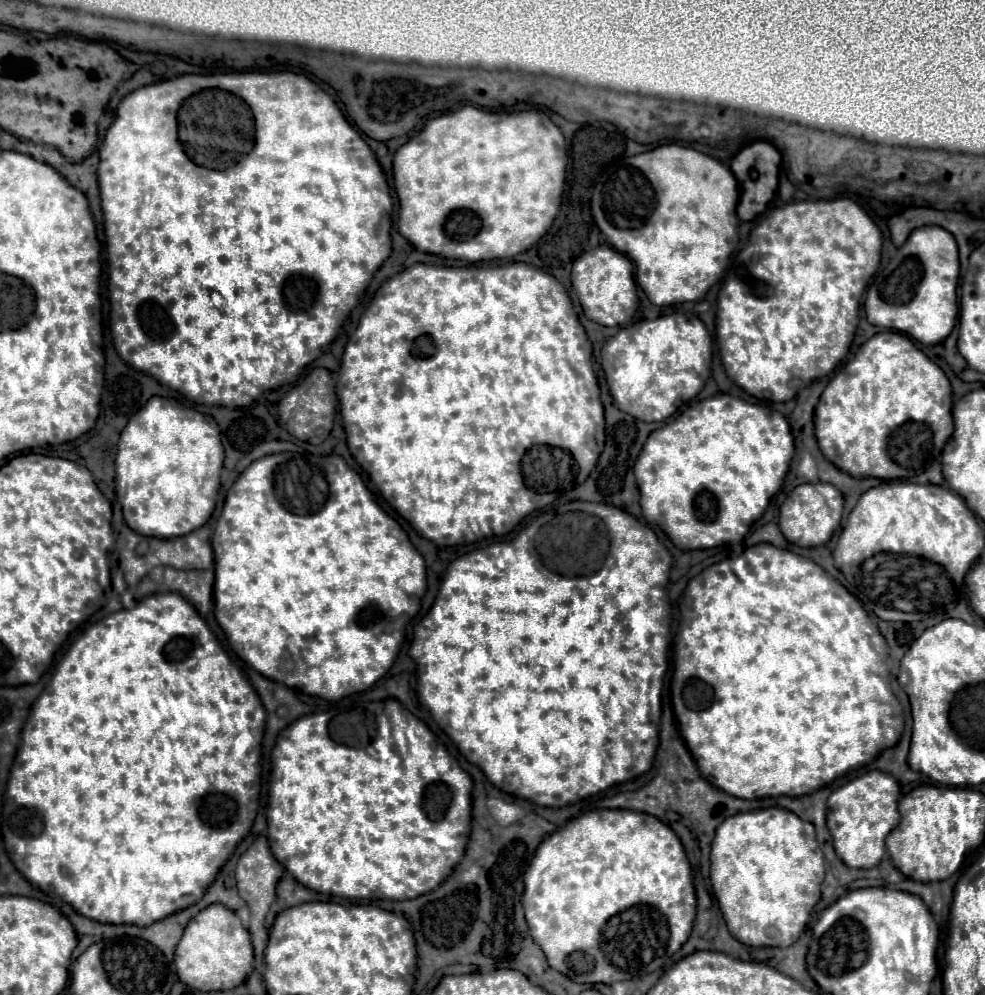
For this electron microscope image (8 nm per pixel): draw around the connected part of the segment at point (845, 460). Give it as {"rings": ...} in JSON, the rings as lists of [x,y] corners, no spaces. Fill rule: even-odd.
{"rings":[[[894,331],[876,333],[826,385],[814,411],[814,427],[820,451],[840,471],[852,477],[912,479],[938,461],[944,443],[952,435],[950,381],[906,335]]]}

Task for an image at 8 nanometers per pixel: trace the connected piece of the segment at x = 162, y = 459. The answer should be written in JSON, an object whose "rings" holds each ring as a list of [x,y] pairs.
{"rings":[[[152,397],[124,427],[116,453],[116,494],[128,527],[156,539],[176,539],[202,527],[216,505],[224,449],[210,415]]]}

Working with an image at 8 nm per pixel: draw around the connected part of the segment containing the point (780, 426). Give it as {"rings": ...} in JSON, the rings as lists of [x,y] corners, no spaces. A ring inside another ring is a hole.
{"rings":[[[718,393],[718,395],[702,401],[692,402],[684,412],[664,424],[664,427],[650,433],[648,441],[644,443],[644,447],[640,451],[640,457],[636,459],[634,475],[636,475],[638,489],[640,489],[642,515],[648,523],[656,523],[670,537],[670,541],[680,549],[710,549],[710,547],[718,547],[718,545],[726,545],[726,543],[740,543],[749,534],[749,531],[752,531],[752,526],[762,519],[773,497],[778,492],[783,492],[784,478],[788,467],[790,467],[792,455],[794,455],[794,439],[792,439],[788,421],[784,419],[782,413],[768,409],[768,407],[762,407],[762,405],[752,405],[744,399],[724,395],[724,393]]]}

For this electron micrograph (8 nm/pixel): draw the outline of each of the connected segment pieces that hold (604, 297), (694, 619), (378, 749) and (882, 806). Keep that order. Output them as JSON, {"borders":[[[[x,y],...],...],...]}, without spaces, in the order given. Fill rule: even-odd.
{"borders":[[[[600,245],[600,247],[580,255],[572,267],[572,287],[582,303],[584,315],[590,321],[596,321],[596,323],[608,325],[608,327],[630,323],[630,319],[636,311],[636,301],[638,301],[636,283],[634,283],[632,273],[634,273],[632,261],[624,253],[620,253],[608,245]]],[[[758,543],[751,547],[747,547],[742,554],[738,557],[727,558],[719,563],[704,569],[700,575],[696,575],[692,579],[682,595],[682,605],[680,605],[680,613],[682,613],[682,631],[678,633],[676,637],[676,643],[674,643],[674,715],[678,719],[678,727],[680,727],[680,735],[688,747],[688,751],[692,753],[700,773],[710,781],[714,783],[718,789],[722,789],[724,793],[732,795],[732,797],[738,797],[738,799],[762,799],[762,797],[778,797],[778,795],[788,795],[788,797],[800,797],[800,795],[808,795],[808,793],[814,793],[816,789],[832,783],[836,777],[844,775],[846,771],[854,769],[854,767],[862,767],[870,761],[874,761],[882,751],[886,748],[893,747],[900,739],[902,729],[904,729],[903,709],[900,705],[900,701],[894,697],[894,693],[890,691],[890,677],[898,677],[901,658],[892,657],[887,654],[886,640],[879,632],[876,624],[873,622],[869,613],[865,610],[860,600],[846,591],[834,577],[830,577],[820,565],[816,565],[814,561],[801,555],[790,553],[786,549],[778,549],[774,545],[768,545],[768,543]]],[[[396,699],[384,701],[374,739],[368,729],[370,721],[374,719],[366,711],[362,711],[360,721],[358,709],[336,715],[330,725],[324,713],[314,713],[296,719],[278,735],[272,749],[274,771],[268,803],[268,841],[274,857],[292,877],[318,893],[348,899],[372,899],[374,895],[376,899],[392,901],[402,901],[404,895],[406,899],[414,899],[434,891],[460,863],[460,839],[464,855],[470,835],[472,779],[444,751],[444,745],[436,741],[428,726]]],[[[870,771],[828,797],[828,831],[834,839],[834,849],[846,867],[870,869],[876,867],[886,851],[884,839],[898,825],[900,787],[896,779],[882,771]]]]}

